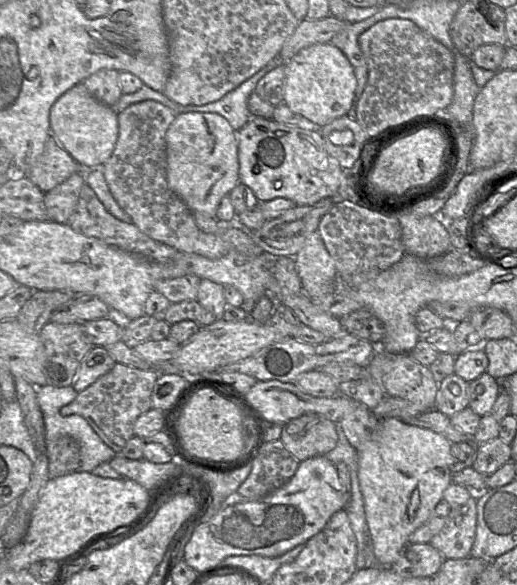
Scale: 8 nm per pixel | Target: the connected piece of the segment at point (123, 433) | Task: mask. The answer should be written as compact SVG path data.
M116 363L108 373L78 393L72 403L61 409L61 414L80 415L85 418L101 440L118 455L134 436L135 420L152 409L151 395L157 380L158 375L153 371Z

